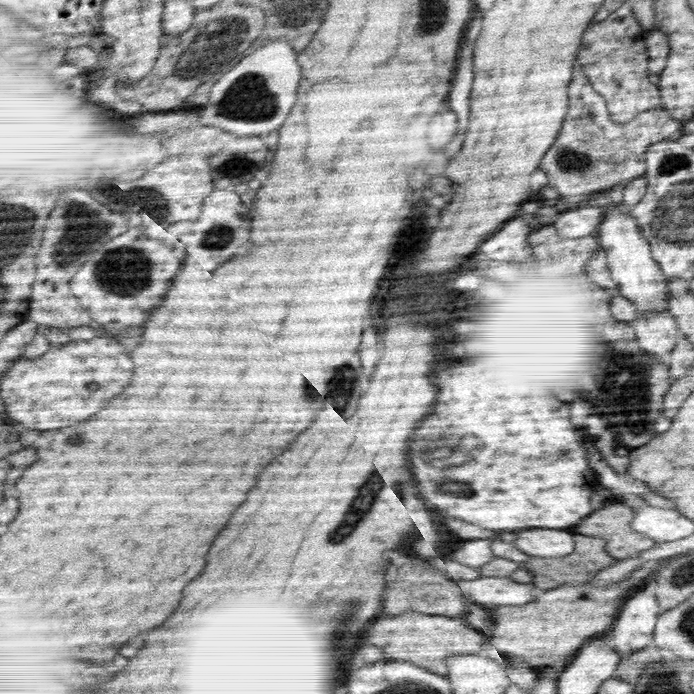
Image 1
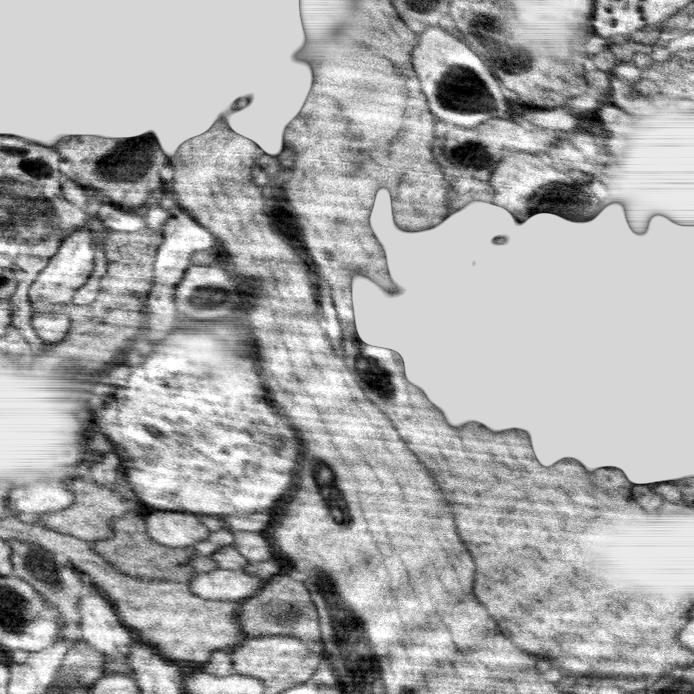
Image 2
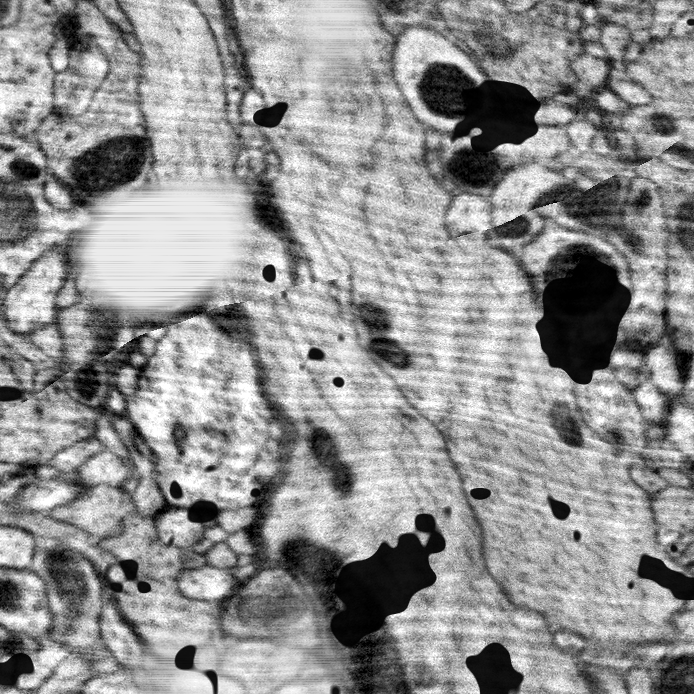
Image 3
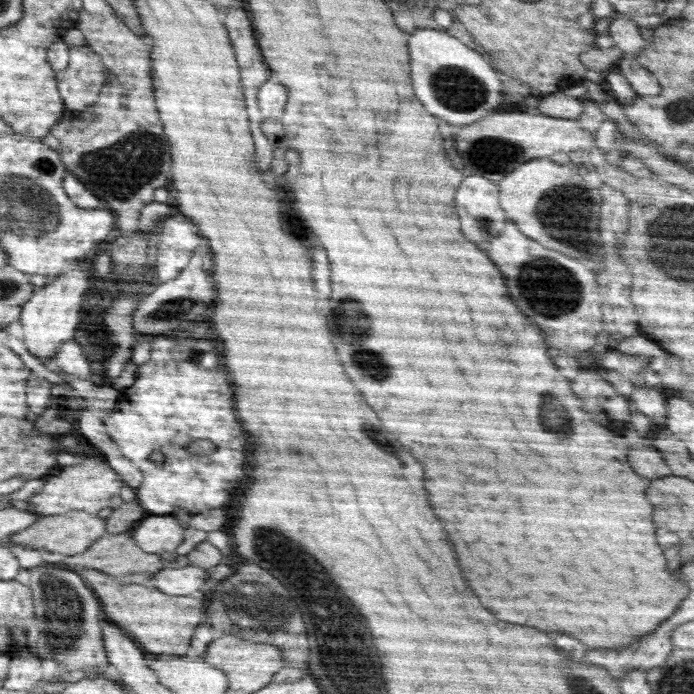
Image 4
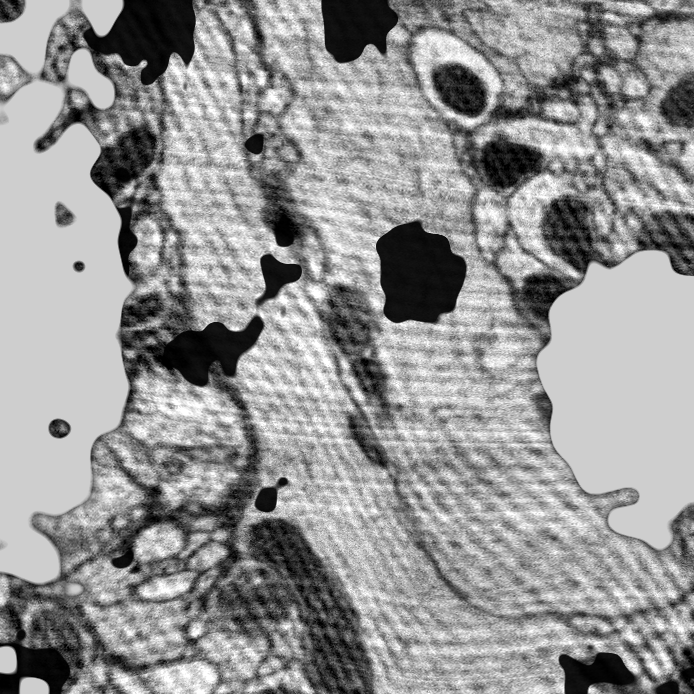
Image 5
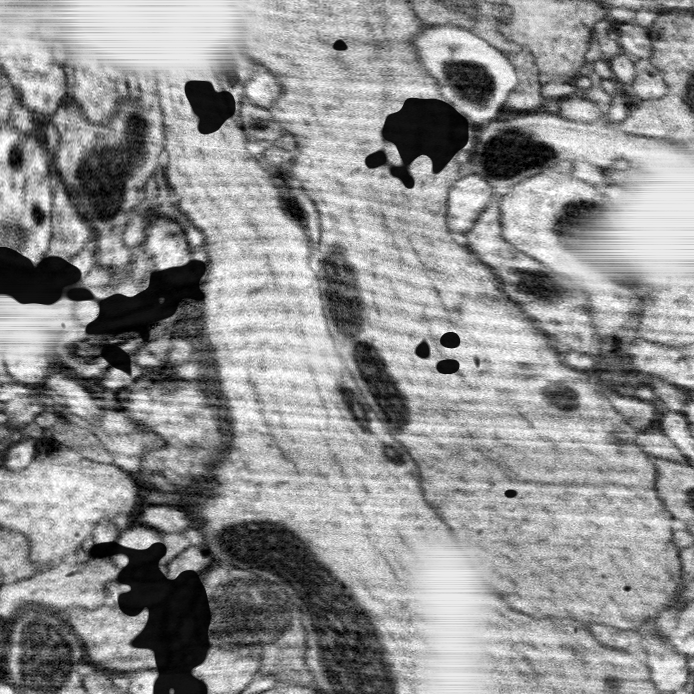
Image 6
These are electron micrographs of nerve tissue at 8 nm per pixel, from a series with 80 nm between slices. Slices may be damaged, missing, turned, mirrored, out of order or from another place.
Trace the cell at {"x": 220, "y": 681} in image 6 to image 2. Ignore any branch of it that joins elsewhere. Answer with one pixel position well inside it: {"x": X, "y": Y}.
{"x": 280, "y": 662}

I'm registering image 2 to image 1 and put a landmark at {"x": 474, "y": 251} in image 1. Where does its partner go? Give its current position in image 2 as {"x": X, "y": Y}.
{"x": 223, "y": 237}

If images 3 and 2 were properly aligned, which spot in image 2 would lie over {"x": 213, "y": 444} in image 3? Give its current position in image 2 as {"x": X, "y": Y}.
{"x": 201, "y": 450}

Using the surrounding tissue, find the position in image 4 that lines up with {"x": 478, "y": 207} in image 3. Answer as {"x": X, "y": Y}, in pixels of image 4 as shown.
{"x": 484, "y": 189}

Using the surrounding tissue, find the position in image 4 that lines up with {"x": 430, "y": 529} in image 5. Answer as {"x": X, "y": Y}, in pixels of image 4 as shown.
{"x": 452, "y": 527}

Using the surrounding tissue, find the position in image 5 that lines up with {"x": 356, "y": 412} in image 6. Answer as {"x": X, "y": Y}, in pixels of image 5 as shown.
{"x": 350, "y": 420}

